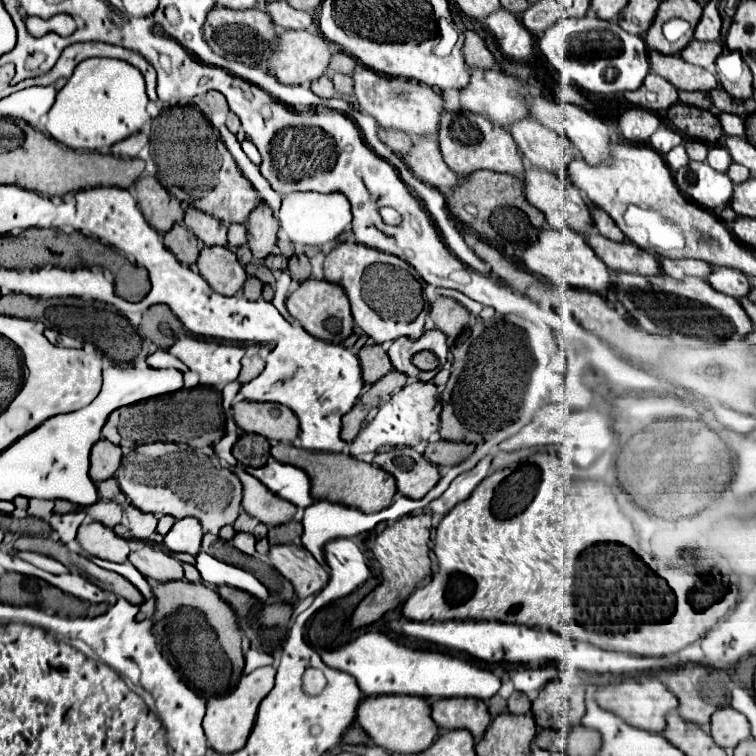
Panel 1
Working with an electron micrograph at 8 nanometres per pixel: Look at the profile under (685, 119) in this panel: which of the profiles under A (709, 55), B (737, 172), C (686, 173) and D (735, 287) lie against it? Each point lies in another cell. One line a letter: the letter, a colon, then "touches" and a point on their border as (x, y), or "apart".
A: apart
B: apart
C: apart
D: apart

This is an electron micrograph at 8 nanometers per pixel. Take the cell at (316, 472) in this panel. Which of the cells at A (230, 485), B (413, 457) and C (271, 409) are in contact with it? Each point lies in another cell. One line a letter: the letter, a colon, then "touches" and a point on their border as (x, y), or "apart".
A: apart
B: touches (388, 473)
C: touches (282, 442)

